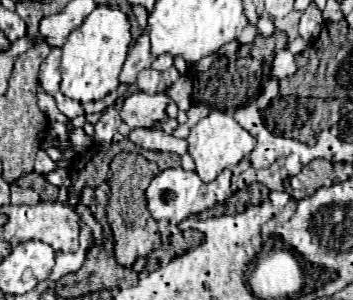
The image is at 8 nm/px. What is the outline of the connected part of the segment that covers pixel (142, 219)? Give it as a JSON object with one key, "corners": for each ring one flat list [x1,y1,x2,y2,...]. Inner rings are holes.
{"corners":[[132,152,116,154,112,164,110,164,112,178,108,180,108,184,110,184,110,198,108,198,106,214,108,214,108,224,112,228,112,234,114,234,114,256,116,256,116,262,120,266,126,266,126,268,130,268,136,258,146,256,154,248,160,246,158,224,148,212,146,196,144,196,150,180,156,174,154,166,156,166,156,162,148,162,144,156,132,154]]}

